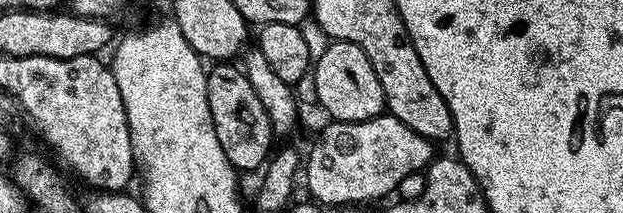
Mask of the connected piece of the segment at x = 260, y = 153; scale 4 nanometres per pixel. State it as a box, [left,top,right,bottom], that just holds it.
[206,61,275,172]

